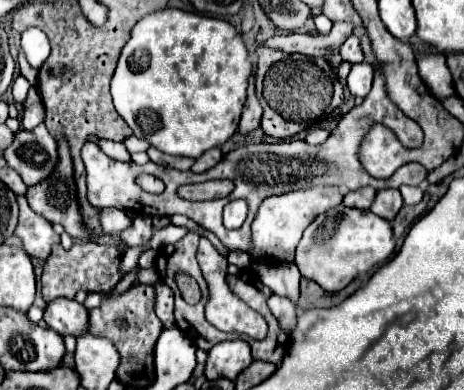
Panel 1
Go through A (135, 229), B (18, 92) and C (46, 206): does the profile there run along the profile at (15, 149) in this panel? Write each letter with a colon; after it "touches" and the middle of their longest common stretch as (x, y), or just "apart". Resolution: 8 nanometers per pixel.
A: apart
B: apart
C: touches (53, 171)

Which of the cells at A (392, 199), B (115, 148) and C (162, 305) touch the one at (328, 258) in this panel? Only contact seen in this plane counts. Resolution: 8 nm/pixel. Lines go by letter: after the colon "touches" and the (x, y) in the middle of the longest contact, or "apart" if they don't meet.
A: touches (379, 216)
B: apart
C: apart

